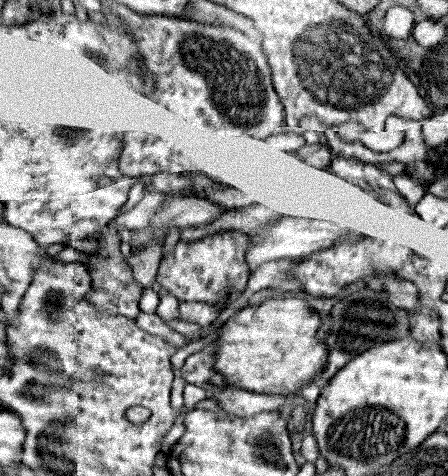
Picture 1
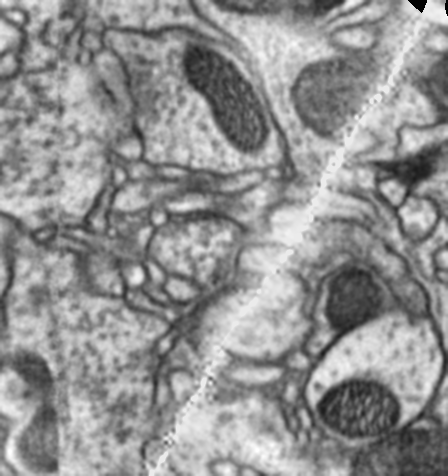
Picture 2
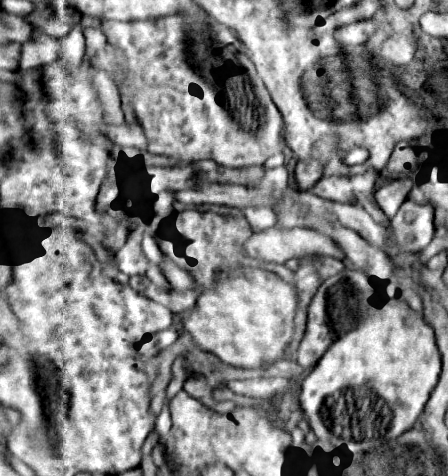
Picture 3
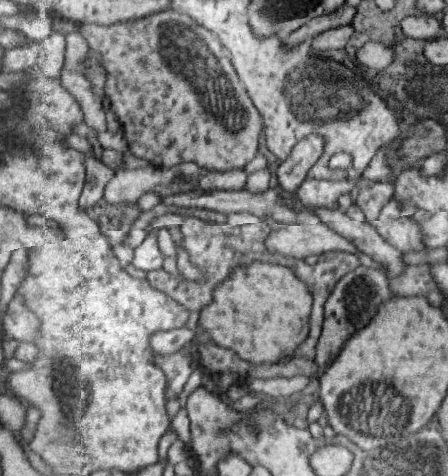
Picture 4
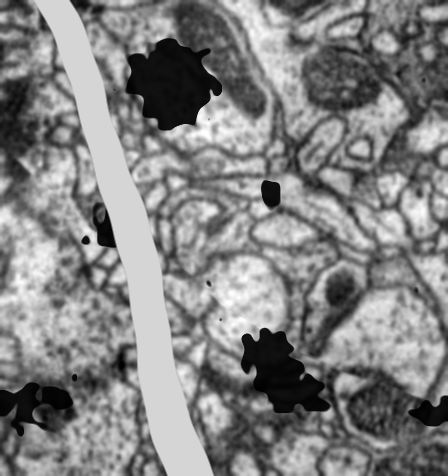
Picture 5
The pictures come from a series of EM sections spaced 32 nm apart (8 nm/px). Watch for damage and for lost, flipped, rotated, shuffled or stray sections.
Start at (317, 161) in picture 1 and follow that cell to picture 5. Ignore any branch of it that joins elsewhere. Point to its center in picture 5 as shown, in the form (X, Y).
(312, 156)

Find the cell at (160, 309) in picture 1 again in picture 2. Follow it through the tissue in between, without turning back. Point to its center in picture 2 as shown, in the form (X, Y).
(156, 273)

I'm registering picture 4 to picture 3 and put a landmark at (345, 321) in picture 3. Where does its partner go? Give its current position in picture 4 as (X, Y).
(363, 318)

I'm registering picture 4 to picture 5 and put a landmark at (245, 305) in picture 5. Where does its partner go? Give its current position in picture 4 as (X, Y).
(262, 314)

